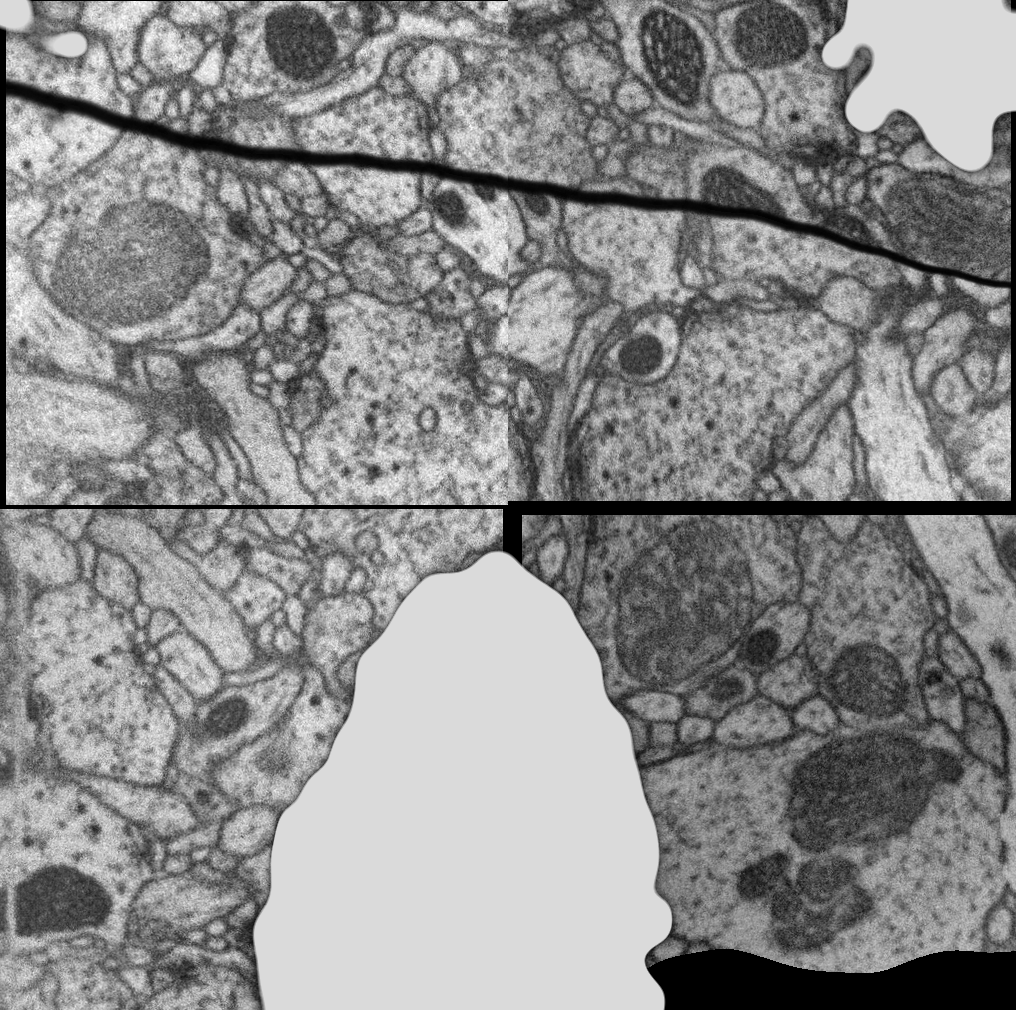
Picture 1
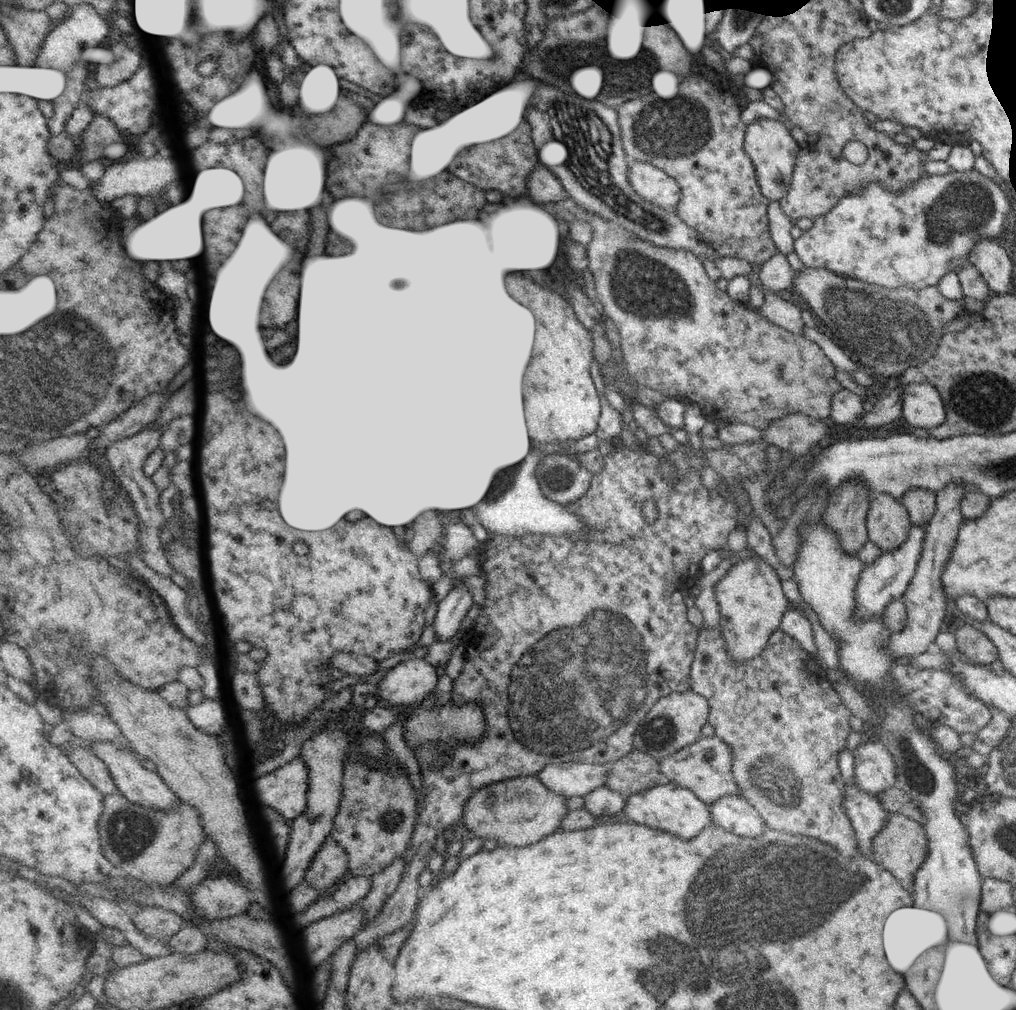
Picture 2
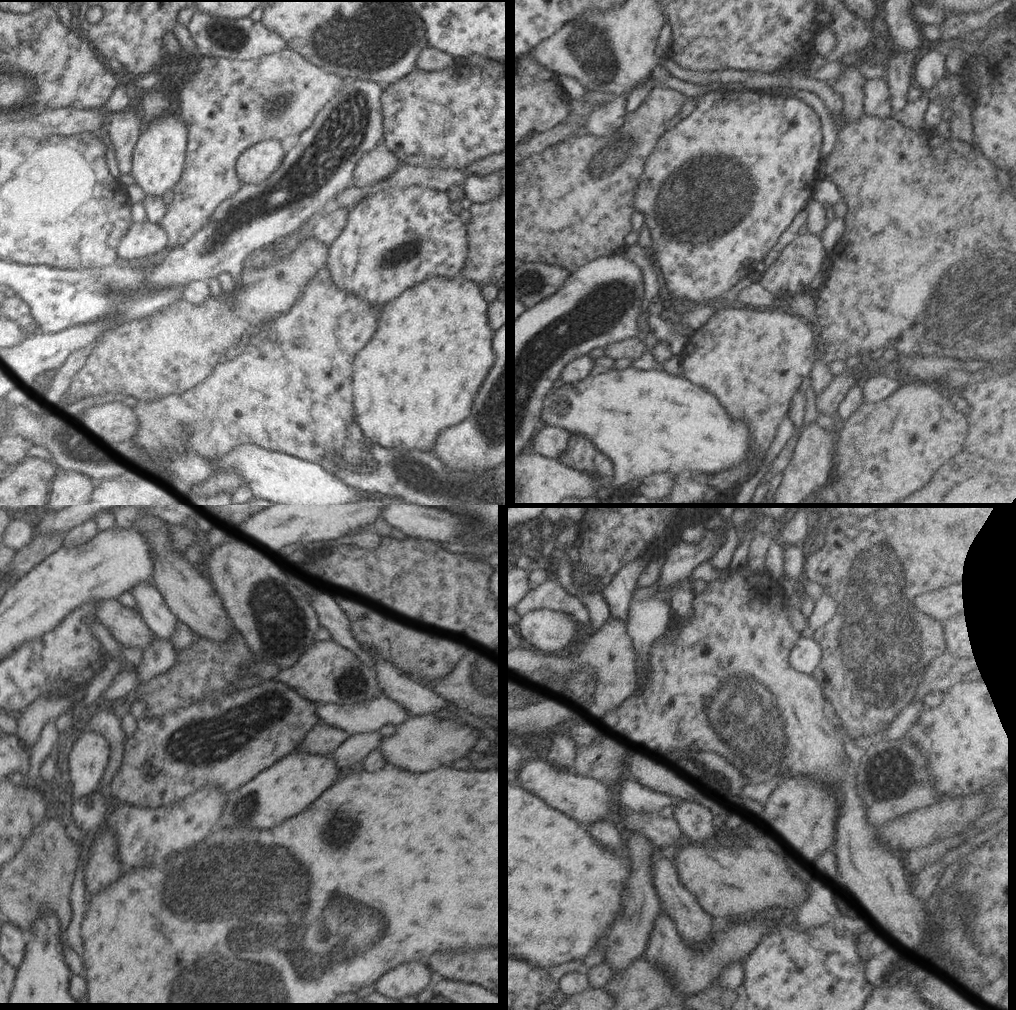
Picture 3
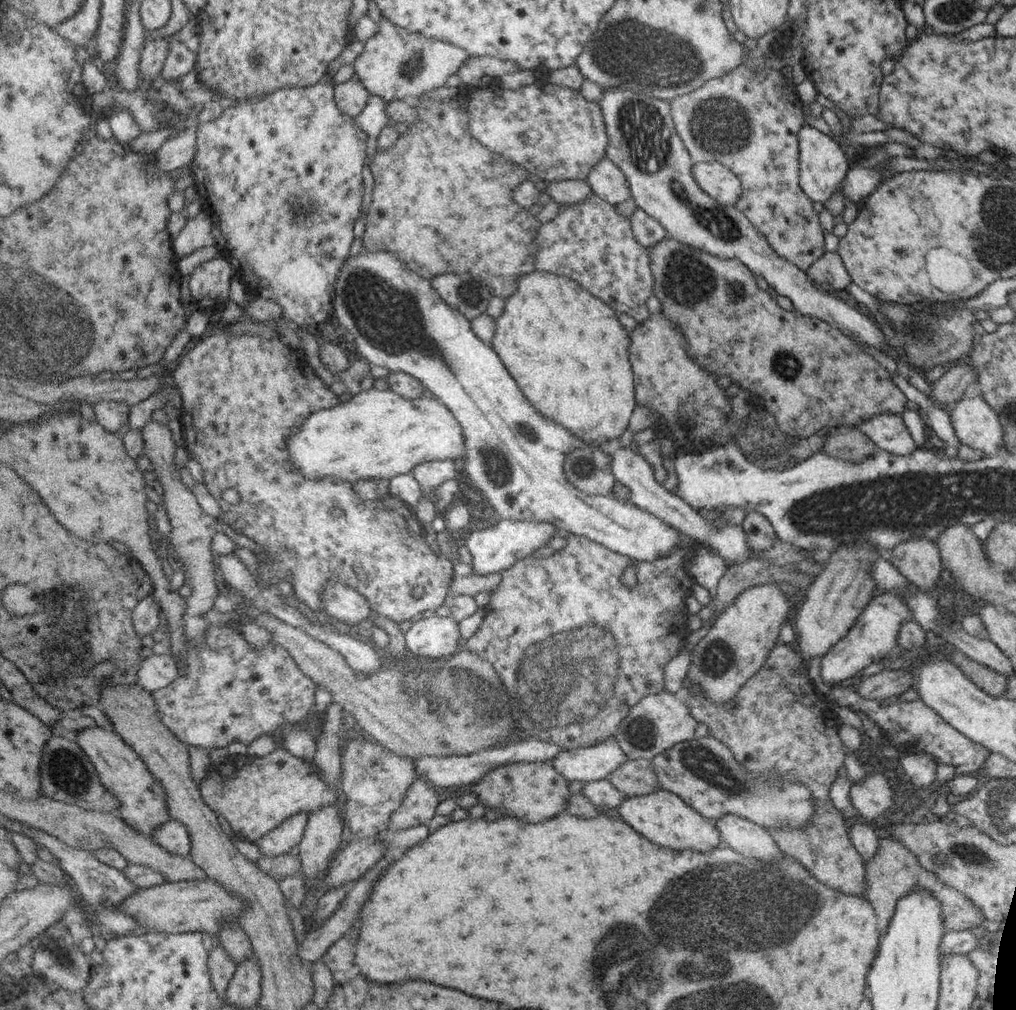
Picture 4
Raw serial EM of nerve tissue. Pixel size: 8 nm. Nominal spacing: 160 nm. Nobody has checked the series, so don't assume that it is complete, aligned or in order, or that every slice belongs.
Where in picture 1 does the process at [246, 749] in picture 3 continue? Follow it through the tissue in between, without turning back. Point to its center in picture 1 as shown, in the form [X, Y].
[794, 681]

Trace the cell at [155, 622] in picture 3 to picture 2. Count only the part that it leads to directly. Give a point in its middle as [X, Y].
[886, 580]

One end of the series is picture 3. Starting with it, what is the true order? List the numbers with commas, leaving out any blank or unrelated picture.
3, 4, 2, 1

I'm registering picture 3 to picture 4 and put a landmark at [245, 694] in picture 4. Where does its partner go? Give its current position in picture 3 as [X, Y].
[717, 690]

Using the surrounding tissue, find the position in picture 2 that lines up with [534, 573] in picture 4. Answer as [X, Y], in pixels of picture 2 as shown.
[520, 590]

